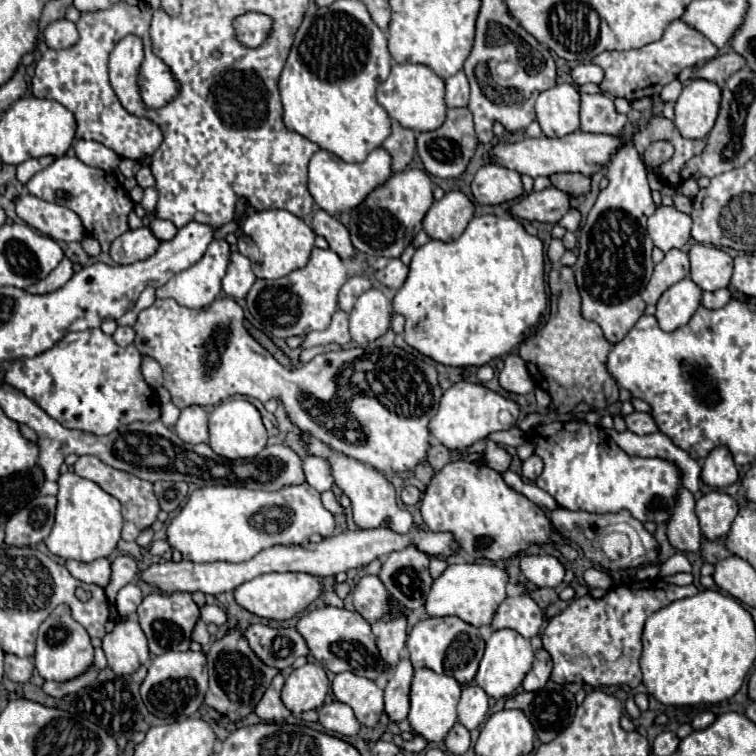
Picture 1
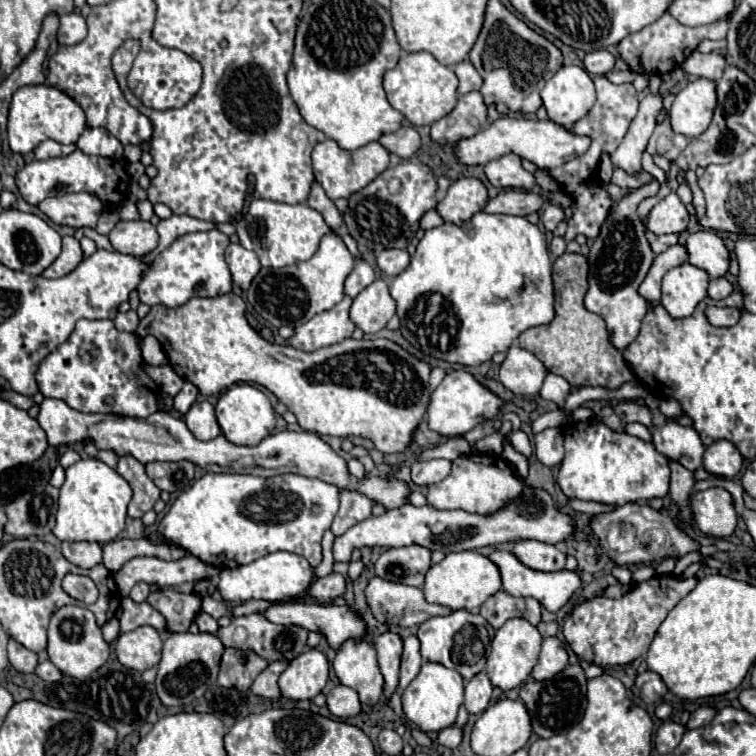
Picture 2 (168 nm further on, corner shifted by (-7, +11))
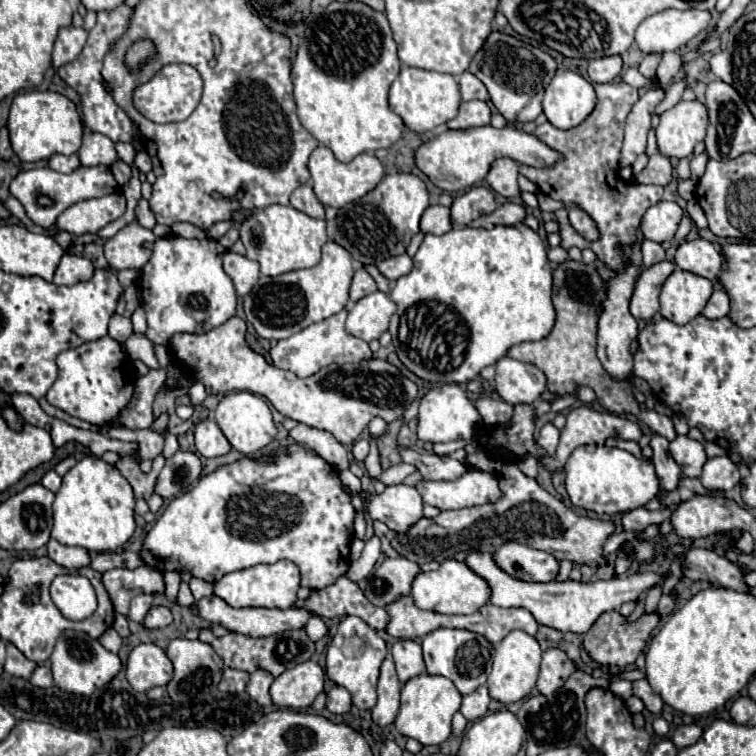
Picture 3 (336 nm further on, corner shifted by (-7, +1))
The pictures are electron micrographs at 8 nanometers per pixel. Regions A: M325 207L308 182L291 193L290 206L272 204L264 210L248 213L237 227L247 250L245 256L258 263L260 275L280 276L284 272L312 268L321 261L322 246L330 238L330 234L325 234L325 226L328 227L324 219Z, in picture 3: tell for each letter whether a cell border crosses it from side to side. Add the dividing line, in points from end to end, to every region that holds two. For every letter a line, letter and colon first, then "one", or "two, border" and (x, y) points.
A: two, border (290, 206), (312, 217), (323, 219)

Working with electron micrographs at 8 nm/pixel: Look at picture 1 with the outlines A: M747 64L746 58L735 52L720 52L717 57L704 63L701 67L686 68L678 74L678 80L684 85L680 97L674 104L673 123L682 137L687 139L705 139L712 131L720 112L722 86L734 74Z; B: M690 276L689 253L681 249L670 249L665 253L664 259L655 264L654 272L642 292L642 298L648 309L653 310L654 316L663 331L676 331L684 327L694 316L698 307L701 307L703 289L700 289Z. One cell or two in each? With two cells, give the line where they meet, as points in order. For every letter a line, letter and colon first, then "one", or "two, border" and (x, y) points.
A: two, border (684, 85), (691, 78), (698, 77), (711, 80), (721, 88)
B: two, border (688, 278), (682, 278), (674, 282), (657, 299), (654, 309)

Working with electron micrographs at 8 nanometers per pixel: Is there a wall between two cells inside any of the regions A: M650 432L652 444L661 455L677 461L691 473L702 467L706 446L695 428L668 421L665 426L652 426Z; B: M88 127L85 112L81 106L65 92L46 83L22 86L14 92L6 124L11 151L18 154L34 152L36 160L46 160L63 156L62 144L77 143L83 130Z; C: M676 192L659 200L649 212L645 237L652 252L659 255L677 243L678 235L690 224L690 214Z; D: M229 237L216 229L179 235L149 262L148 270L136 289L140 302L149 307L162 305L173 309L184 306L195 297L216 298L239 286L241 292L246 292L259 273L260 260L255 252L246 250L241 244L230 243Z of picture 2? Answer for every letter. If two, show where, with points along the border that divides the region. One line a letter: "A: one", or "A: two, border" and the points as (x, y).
A: one
B: two, border (61, 144), (54, 139), (45, 139), (34, 151)
C: two, border (646, 228), (658, 234), (677, 235)
D: two, border (230, 243), (224, 250), (224, 260), (235, 287)

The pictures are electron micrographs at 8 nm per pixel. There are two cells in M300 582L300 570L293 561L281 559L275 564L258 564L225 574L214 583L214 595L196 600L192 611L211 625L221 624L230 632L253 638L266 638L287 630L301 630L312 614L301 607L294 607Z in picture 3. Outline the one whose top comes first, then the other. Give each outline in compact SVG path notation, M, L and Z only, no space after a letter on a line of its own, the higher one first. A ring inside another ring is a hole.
M281 559L275 564L258 564L246 570L225 574L214 583L214 595L232 608L279 608L294 607L301 582L301 573L295 562Z
M216 595L206 596L196 600L196 606L192 607L193 613L200 615L211 625L221 624L230 632L238 632L253 638L266 638L274 634L282 634L287 630L301 630L305 628L312 615L301 607L287 609L279 608L232 608L224 600Z

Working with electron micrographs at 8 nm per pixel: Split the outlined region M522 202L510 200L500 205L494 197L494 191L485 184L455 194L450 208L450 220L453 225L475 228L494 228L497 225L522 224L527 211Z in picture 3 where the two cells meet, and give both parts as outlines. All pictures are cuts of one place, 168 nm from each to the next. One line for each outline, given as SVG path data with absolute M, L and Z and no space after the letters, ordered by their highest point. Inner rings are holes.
M480 184L464 193L455 194L450 208L450 220L453 225L468 226L480 216L493 213L498 205L494 191L485 184Z
M510 200L503 205L499 204L493 213L480 216L480 218L470 222L470 227L490 229L497 225L522 224L528 215L525 209L522 202Z

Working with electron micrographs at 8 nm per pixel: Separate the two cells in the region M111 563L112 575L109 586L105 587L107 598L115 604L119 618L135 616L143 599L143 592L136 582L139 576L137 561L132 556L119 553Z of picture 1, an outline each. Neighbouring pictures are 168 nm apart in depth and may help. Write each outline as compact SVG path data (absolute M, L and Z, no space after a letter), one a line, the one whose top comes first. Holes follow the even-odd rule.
M118 554L118 557L111 561L112 563L112 575L110 579L109 586L105 587L105 593L109 602L114 603L118 591L128 585L128 583L133 583L138 579L139 569L137 561L135 561L132 556L126 554Z
M137 582L124 585L115 598L115 606L118 611L119 618L128 618L135 616L139 603L143 599L143 592L137 586Z

